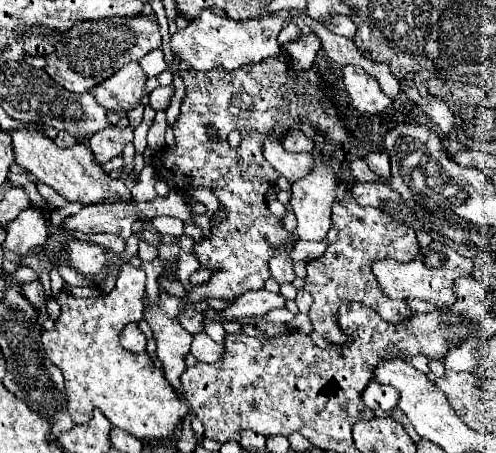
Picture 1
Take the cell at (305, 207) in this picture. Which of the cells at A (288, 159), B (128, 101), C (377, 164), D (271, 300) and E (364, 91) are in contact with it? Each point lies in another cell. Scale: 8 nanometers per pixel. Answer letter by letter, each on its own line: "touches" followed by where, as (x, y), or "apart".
A: touches (307, 174)
B: apart
C: apart
D: apart
E: apart

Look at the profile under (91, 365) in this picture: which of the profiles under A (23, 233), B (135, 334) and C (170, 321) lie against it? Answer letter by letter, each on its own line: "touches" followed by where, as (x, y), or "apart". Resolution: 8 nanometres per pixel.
A: apart
B: touches (123, 346)
C: touches (168, 382)

